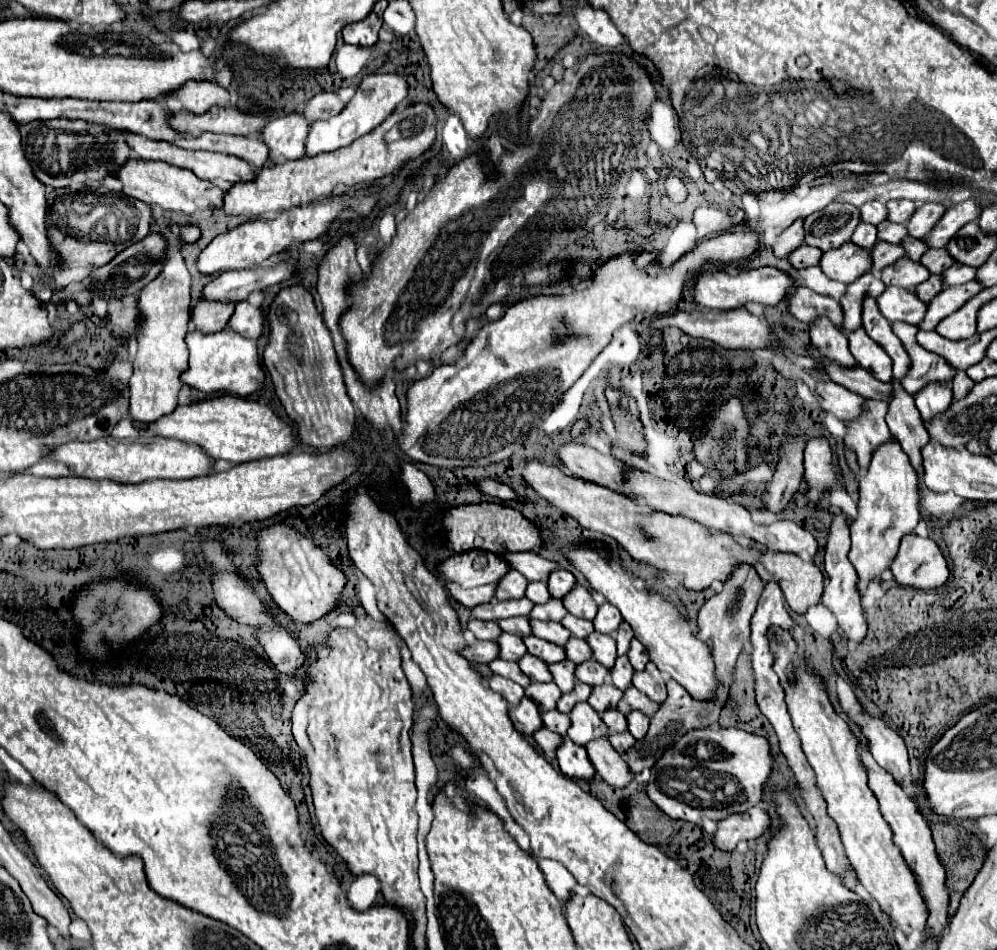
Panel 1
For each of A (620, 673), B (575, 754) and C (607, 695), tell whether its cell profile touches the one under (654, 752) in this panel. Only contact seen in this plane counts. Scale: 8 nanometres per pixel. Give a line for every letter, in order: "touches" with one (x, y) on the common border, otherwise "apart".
A: apart
B: apart
C: apart

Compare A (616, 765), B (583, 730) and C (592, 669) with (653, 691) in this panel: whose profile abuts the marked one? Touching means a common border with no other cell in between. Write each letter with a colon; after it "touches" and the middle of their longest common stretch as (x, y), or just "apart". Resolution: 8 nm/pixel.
A: apart
B: apart
C: apart

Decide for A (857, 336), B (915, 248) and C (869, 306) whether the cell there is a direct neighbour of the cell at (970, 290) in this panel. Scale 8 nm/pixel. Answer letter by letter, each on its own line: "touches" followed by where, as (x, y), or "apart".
A: apart
B: apart
C: apart

